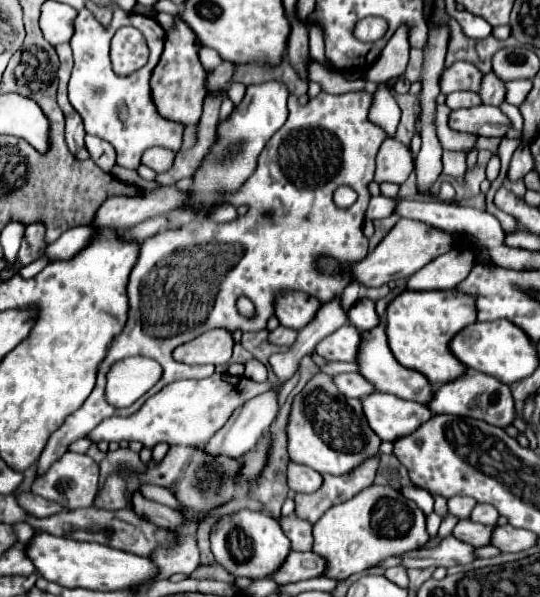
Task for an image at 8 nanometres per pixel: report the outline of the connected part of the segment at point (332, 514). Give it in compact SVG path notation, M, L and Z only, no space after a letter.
M370 485L356 493L352 499L330 507L314 523L312 535L312 551L326 559L324 577L338 581L348 579L354 573L362 573L386 557L420 549L430 539L424 511L390 485Z

